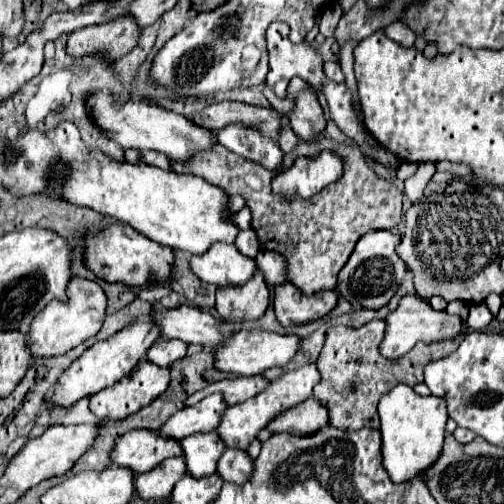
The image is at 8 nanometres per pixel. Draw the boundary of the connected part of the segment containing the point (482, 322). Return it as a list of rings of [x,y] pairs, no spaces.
[[[480,302],[478,305],[470,305],[466,325],[468,325],[472,331],[486,329],[490,321],[492,321],[492,315],[490,315],[490,311],[486,309],[485,302]]]

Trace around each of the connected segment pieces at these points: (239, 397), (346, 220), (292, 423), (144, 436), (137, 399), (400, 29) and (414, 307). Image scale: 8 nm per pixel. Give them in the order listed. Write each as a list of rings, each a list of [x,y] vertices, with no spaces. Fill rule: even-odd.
[[[260,375],[254,377],[232,377],[232,379],[222,379],[218,383],[212,383],[200,391],[196,391],[194,395],[188,397],[186,405],[196,405],[200,399],[204,399],[210,393],[222,393],[222,399],[226,405],[236,405],[242,403],[246,399],[250,399],[252,395],[258,395],[260,391],[264,391],[264,387],[268,385],[268,381]]]
[[[320,137],[320,139],[314,139],[314,141],[300,141],[290,153],[284,155],[284,167],[280,167],[280,171],[268,171],[266,167],[260,167],[260,163],[252,163],[252,161],[248,161],[248,159],[244,159],[244,157],[240,157],[240,155],[228,151],[226,147],[220,147],[220,145],[214,145],[208,151],[198,151],[196,155],[192,155],[190,159],[186,159],[182,163],[170,159],[170,169],[174,173],[200,175],[208,183],[212,183],[212,185],[220,187],[222,191],[226,191],[226,195],[234,195],[234,193],[242,195],[246,205],[252,211],[250,225],[252,225],[252,229],[258,235],[260,247],[264,251],[276,251],[276,253],[280,253],[286,259],[288,281],[292,285],[296,285],[306,295],[314,295],[316,291],[322,291],[322,289],[336,289],[338,271],[346,265],[346,261],[348,261],[356,241],[362,235],[370,233],[370,231],[398,227],[400,219],[402,219],[402,193],[398,191],[398,187],[392,181],[386,181],[386,179],[378,177],[366,165],[366,161],[364,161],[364,157],[362,157],[358,147],[352,147],[352,145],[346,145],[346,143],[336,143],[330,137]],[[324,149],[336,152],[344,161],[344,175],[336,183],[326,185],[320,193],[312,195],[310,199],[302,199],[298,195],[292,195],[292,199],[284,199],[284,195],[272,193],[272,187],[270,187],[272,175],[278,175],[280,171],[286,171],[288,167],[292,167],[292,163],[299,157],[313,158]]]
[[[314,397],[304,399],[304,403],[282,411],[272,423],[268,423],[268,431],[272,433],[290,433],[290,435],[314,435],[328,423],[328,411]]]
[[[128,431],[116,439],[112,449],[112,463],[126,467],[130,471],[144,473],[160,465],[168,457],[180,457],[180,443],[174,439],[164,439],[156,431]]]
[[[142,361],[126,377],[122,377],[118,383],[94,393],[90,397],[90,411],[98,419],[120,421],[120,419],[126,419],[128,415],[134,415],[136,411],[140,411],[148,403],[152,403],[152,399],[160,397],[168,389],[168,385],[170,385],[170,371],[166,367],[158,367],[158,365],[152,365],[150,361]]]
[[[396,21],[385,27],[385,34],[403,47],[412,47],[416,41],[416,34],[404,23]]]
[[[404,295],[396,311],[392,311],[384,321],[386,321],[386,331],[380,343],[380,353],[386,359],[396,359],[396,357],[406,355],[418,341],[432,343],[432,341],[442,341],[442,339],[454,339],[462,329],[460,317],[448,315],[446,311],[434,311],[426,301],[422,301],[416,295]]]

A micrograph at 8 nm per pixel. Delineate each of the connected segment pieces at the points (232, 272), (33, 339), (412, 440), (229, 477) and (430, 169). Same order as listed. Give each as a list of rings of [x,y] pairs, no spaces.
[[[214,243],[204,255],[194,255],[190,259],[190,269],[206,283],[236,287],[252,277],[256,261],[240,255],[234,245]]]
[[[72,279],[68,283],[68,301],[52,301],[44,307],[44,311],[36,315],[36,319],[32,319],[30,329],[26,333],[26,343],[32,359],[64,355],[66,351],[94,337],[100,331],[104,317],[106,317],[106,295],[102,287],[90,279]]]
[[[400,383],[378,403],[380,435],[382,435],[382,467],[392,483],[414,479],[416,473],[428,469],[442,451],[444,427],[448,421],[446,401],[440,397],[420,397],[412,387]]]
[[[226,449],[216,471],[224,481],[242,485],[252,477],[252,459],[242,449]]]
[[[422,162],[418,166],[417,172],[404,182],[404,194],[412,201],[416,202],[423,197],[424,189],[436,171],[432,162]]]

